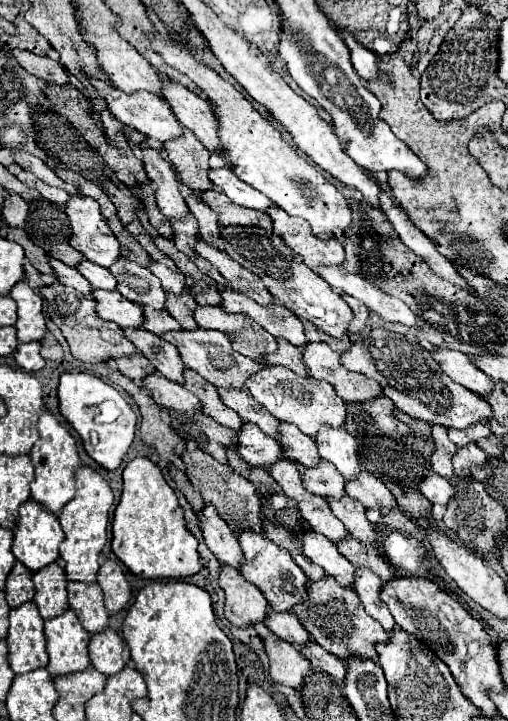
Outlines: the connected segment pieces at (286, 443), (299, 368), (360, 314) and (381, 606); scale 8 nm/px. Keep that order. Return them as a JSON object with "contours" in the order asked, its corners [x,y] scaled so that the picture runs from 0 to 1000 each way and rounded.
{"contours":[[[[551,585],[547,594],[547,616],[567,638],[579,638],[591,646],[622,646],[630,630],[618,619],[618,610],[579,594],[571,585]]],[[[547,469],[547,485],[535,488],[535,491],[524,491],[520,499],[524,499],[528,505],[563,508],[563,510],[571,510],[575,516],[583,516],[583,519],[591,519],[591,521],[606,521],[602,508],[594,508],[594,494],[591,494],[591,491],[594,491],[591,483],[583,483],[583,480],[575,480],[571,474]]],[[[669,408],[669,411],[673,411],[673,416],[681,416],[681,422],[685,422],[685,424],[693,427],[693,433],[697,433],[697,441],[693,441],[693,447],[685,449],[685,460],[693,460],[693,463],[713,460],[717,452],[720,452],[720,444],[724,444],[724,427],[720,427],[709,416],[701,416],[701,413],[685,411],[685,408]]],[[[705,785],[701,788],[701,796],[697,796],[697,818],[705,821],[705,827],[709,827],[720,849],[732,857],[740,857],[760,877],[768,877],[780,863],[776,863],[764,840],[748,832],[748,813],[752,813],[752,804],[732,791],[724,791],[717,785]]]]}

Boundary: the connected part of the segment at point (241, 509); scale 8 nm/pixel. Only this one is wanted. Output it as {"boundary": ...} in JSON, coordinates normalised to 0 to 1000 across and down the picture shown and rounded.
{"boundary":[[[366,624],[358,630],[358,638],[366,644],[366,660],[370,660],[374,671],[398,685],[402,696],[413,696],[429,707],[429,713],[445,721],[445,727],[453,730],[453,735],[461,735],[461,741],[469,741],[472,735],[500,735],[500,738],[516,741],[512,691],[504,685],[504,677],[484,663],[461,657],[453,652],[453,646],[425,641],[402,624],[378,624],[378,627]]]}

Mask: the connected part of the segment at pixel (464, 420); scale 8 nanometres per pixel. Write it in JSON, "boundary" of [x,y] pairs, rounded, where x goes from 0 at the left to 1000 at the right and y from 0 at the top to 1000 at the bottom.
{"boundary":[[[732,455],[724,463],[705,466],[701,474],[673,488],[673,508],[736,524],[752,535],[752,546],[768,552],[783,569],[807,574],[811,580],[862,585],[878,594],[917,594],[965,580],[965,563],[941,546],[890,530],[854,502],[850,491],[815,469],[795,463]]]}

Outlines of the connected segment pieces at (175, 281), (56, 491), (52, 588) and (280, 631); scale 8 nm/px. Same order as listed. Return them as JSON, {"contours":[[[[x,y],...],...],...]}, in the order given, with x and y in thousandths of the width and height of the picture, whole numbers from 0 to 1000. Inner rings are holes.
{"contours":[[[[303,361],[291,366],[291,374],[295,374],[307,386],[319,388],[319,399],[323,399],[323,402],[335,402],[335,405],[343,405],[343,408],[358,408],[358,402],[362,402],[362,388],[366,388],[358,377],[339,377],[339,374],[331,374],[327,369],[319,369],[319,366],[303,363]]],[[[83,574],[83,580],[75,583],[75,599],[79,599],[79,610],[67,616],[67,621],[59,627],[67,655],[71,655],[71,666],[59,671],[59,688],[87,707],[94,707],[102,713],[118,713],[118,707],[150,685],[146,657],[150,657],[150,649],[157,646],[150,610],[138,605],[138,599],[102,574]]],[[[114,782],[87,785],[67,799],[71,827],[67,838],[79,846],[79,854],[87,860],[110,857],[134,846],[134,829],[130,829],[130,796]]],[[[531,846],[520,863],[543,882],[559,885],[563,890],[571,890],[575,896],[598,896],[602,888],[610,890],[598,868],[587,863],[587,857],[571,849],[539,849]]]]}

